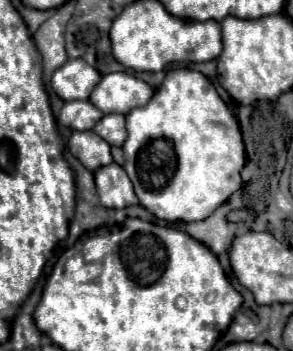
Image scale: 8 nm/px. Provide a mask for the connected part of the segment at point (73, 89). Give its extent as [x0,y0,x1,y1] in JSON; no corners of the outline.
[52,59,100,101]

